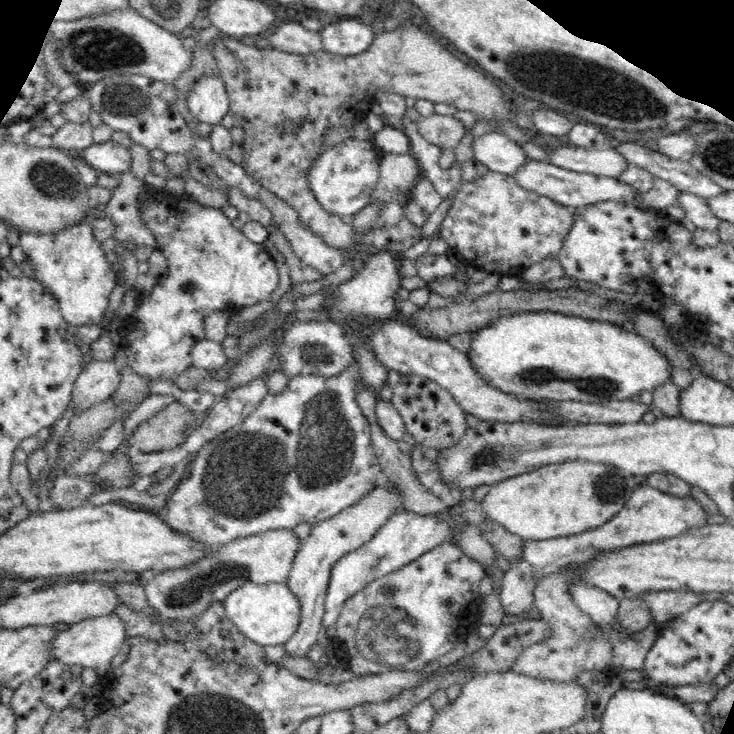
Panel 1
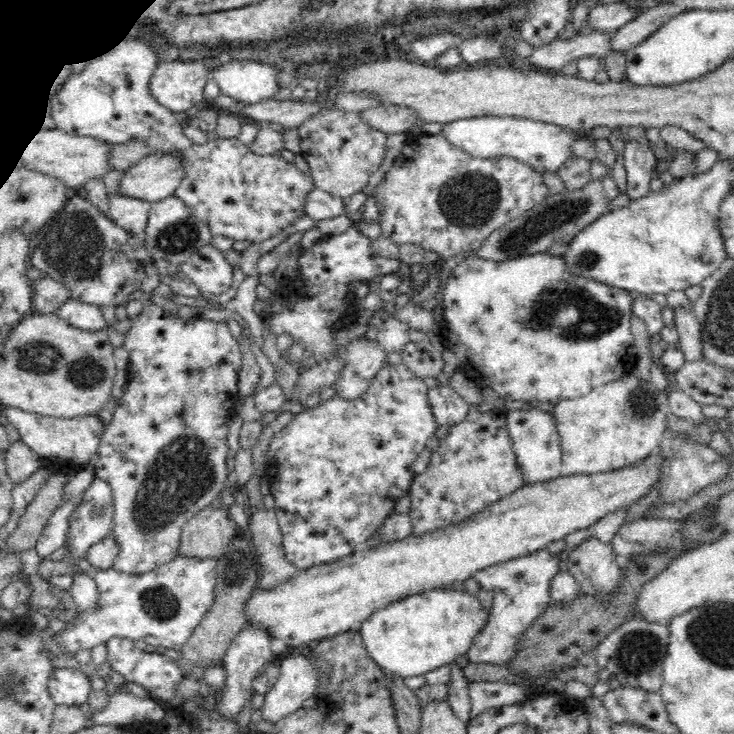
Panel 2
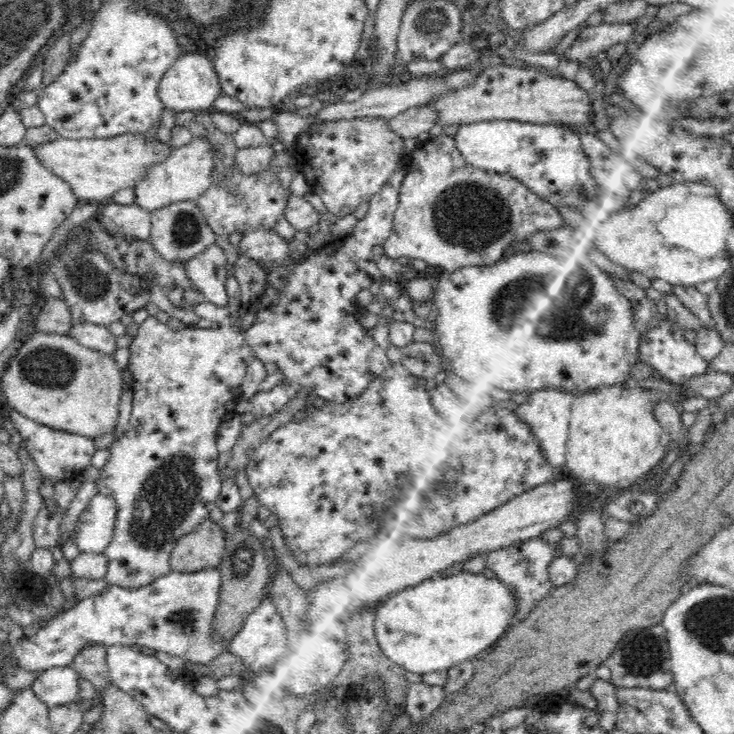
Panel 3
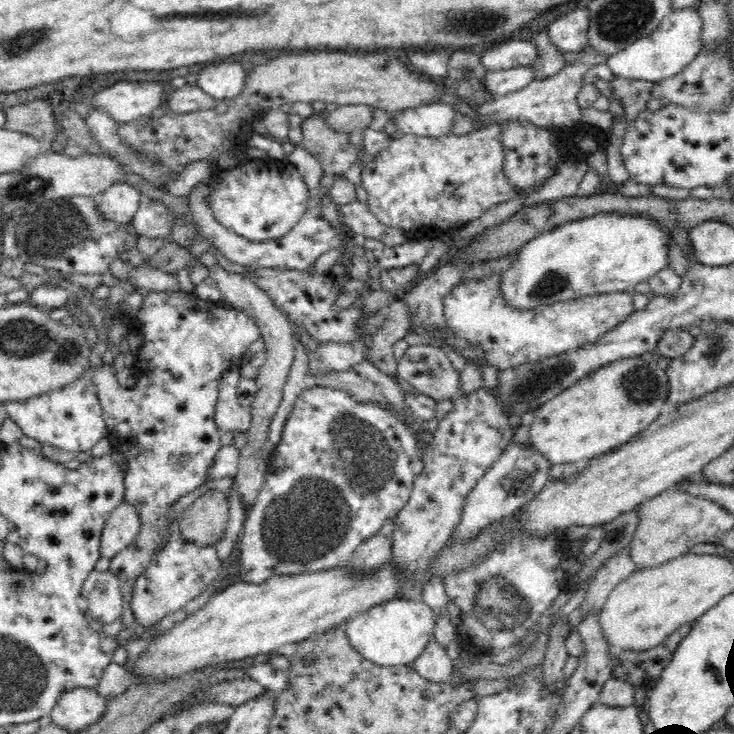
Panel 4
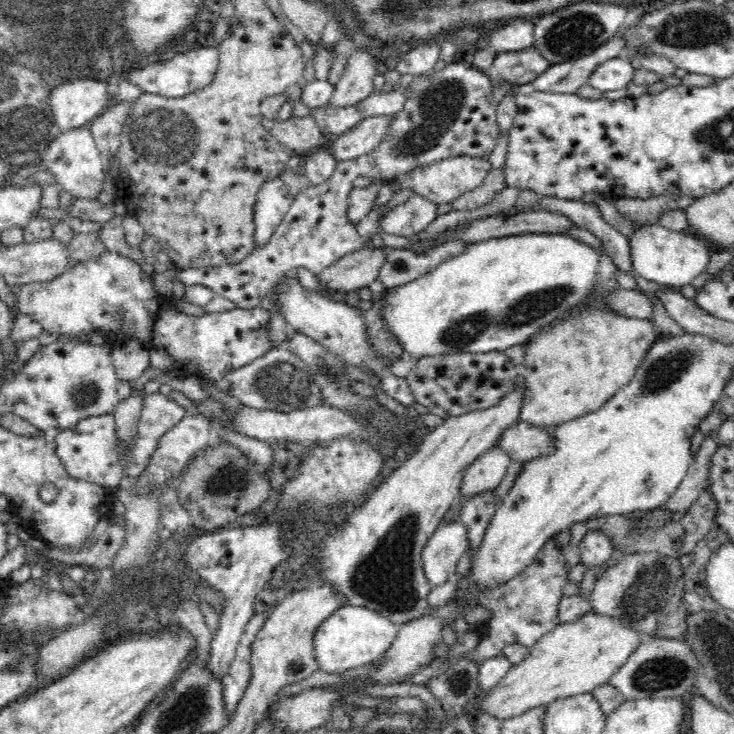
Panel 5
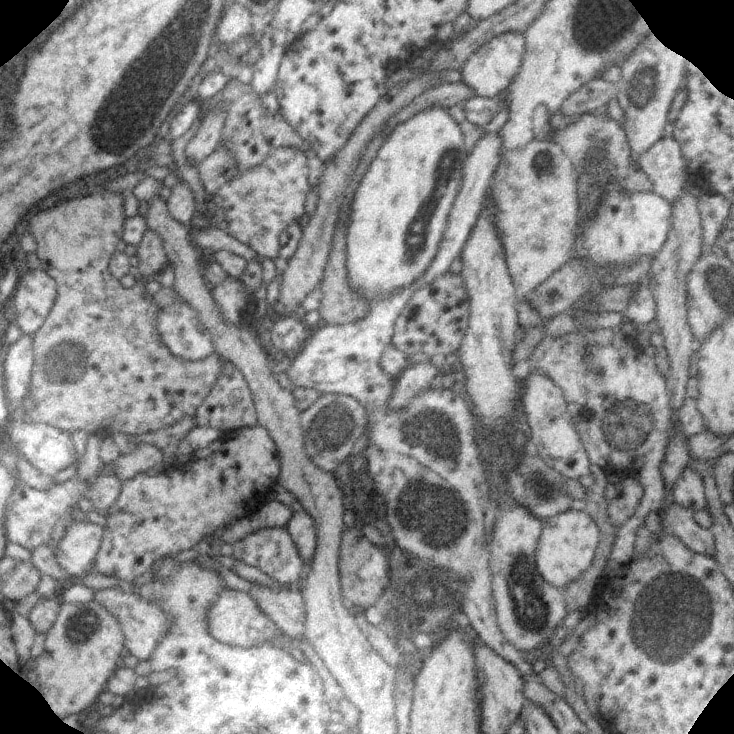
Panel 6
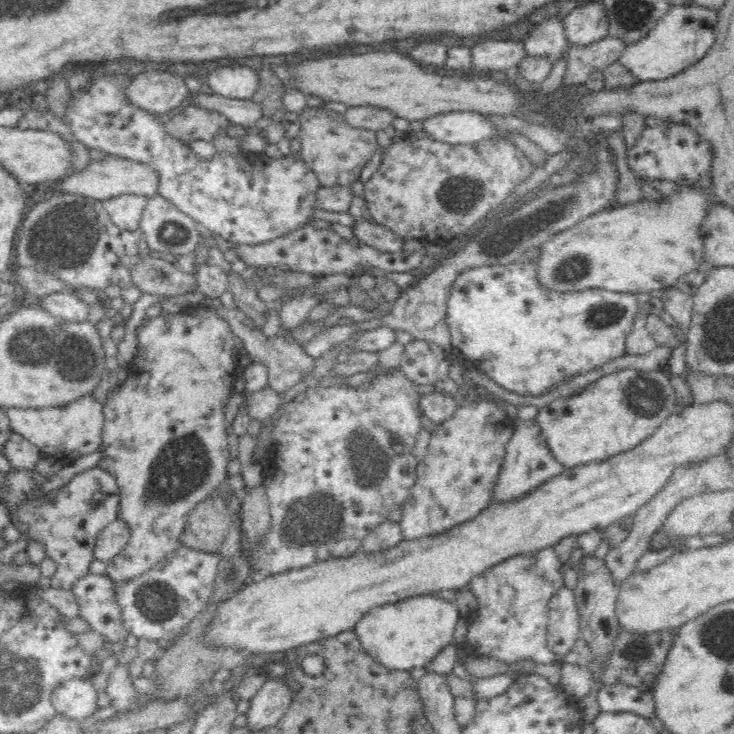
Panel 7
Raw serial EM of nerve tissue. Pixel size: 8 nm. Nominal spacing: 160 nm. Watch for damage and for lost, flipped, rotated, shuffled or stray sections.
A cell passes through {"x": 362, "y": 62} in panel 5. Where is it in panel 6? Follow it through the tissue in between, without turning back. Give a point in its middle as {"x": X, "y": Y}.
{"x": 367, "y": 679}

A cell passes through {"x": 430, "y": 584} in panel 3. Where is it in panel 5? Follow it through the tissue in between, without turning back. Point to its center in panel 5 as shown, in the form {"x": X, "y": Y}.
{"x": 352, "y": 637}

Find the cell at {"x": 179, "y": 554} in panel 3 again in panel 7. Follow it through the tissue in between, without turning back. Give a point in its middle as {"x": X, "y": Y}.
{"x": 206, "y": 531}

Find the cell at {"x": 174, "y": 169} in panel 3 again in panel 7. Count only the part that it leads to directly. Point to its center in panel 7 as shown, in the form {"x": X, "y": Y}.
{"x": 114, "y": 177}

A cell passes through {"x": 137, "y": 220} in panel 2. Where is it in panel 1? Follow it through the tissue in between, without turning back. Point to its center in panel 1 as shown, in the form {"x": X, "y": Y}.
{"x": 208, "y": 101}

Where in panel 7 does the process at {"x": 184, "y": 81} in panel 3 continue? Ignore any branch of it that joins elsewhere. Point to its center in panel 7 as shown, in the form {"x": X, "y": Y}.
{"x": 160, "y": 91}

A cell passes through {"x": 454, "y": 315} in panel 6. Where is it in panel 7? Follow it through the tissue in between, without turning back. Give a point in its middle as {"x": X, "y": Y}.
{"x": 426, "y": 364}

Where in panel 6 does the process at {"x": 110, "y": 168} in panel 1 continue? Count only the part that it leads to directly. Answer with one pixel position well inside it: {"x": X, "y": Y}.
{"x": 82, "y": 541}

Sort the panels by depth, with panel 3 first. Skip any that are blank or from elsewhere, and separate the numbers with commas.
3, 2, 7, 4, 1, 6, 5

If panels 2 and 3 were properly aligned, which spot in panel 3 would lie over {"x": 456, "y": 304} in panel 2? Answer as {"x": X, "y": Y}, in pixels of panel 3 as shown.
{"x": 452, "y": 310}

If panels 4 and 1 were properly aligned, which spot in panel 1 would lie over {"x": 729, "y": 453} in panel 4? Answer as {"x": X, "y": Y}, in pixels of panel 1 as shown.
{"x": 658, "y": 599}

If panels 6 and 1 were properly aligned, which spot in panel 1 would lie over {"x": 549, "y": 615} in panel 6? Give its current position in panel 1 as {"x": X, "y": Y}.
{"x": 182, "y": 613}

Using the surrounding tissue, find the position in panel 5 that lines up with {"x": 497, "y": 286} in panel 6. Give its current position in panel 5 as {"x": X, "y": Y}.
{"x": 514, "y": 409}

